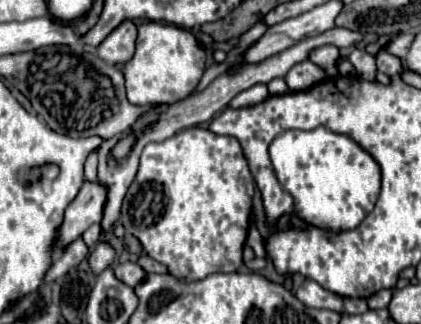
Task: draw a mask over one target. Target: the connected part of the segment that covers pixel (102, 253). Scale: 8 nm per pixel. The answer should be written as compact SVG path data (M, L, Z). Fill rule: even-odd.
M100 241L100 243L96 245L96 249L94 249L94 251L90 253L90 257L88 257L88 263L90 263L90 269L92 269L94 277L98 277L104 269L112 267L114 257L116 257L114 247L112 247L108 241Z

